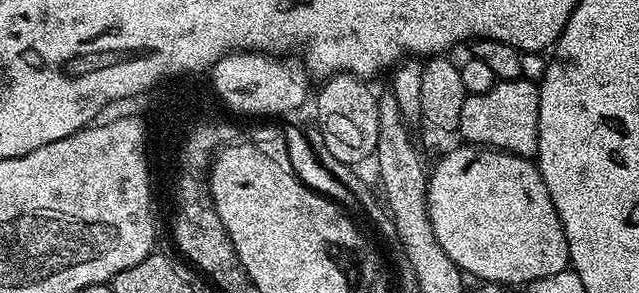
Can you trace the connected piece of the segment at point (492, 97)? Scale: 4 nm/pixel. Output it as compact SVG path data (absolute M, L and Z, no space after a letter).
M527 78L504 80L496 83L485 94L468 95L461 106L457 129L471 146L494 148L500 152L513 152L528 158L536 155L539 146L539 90Z

